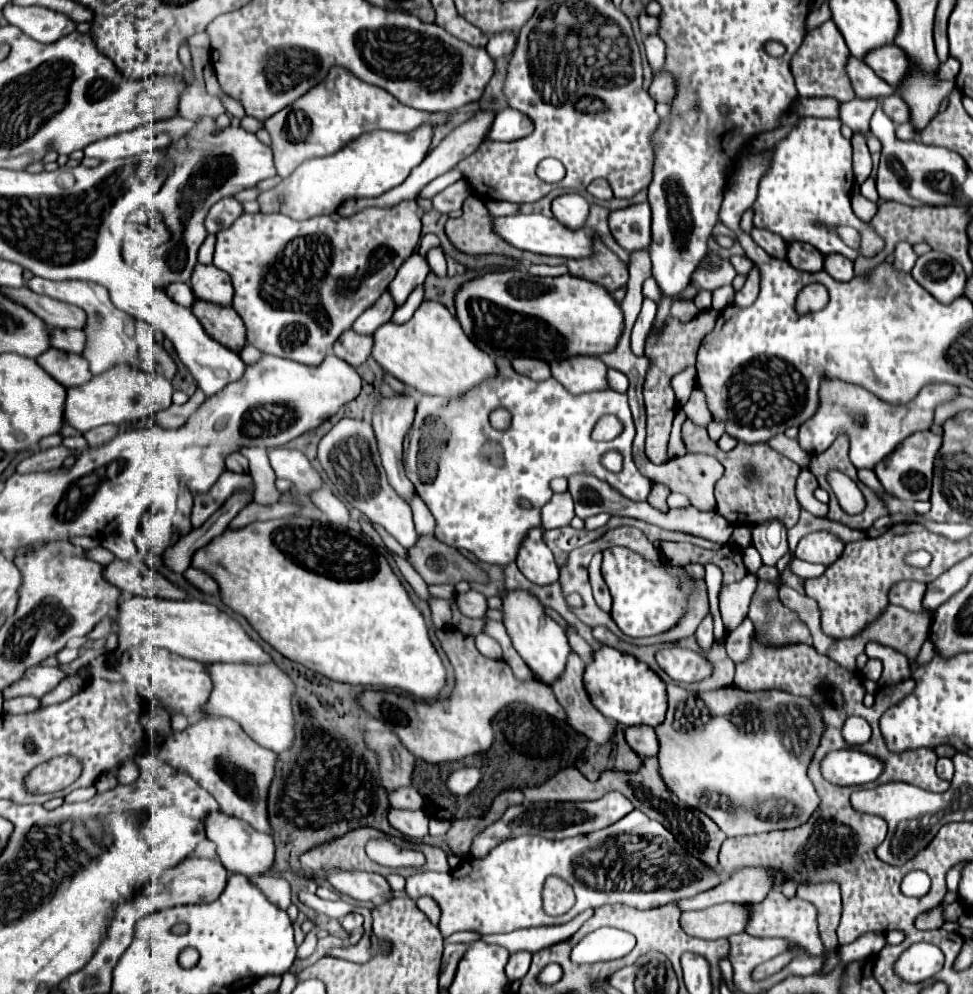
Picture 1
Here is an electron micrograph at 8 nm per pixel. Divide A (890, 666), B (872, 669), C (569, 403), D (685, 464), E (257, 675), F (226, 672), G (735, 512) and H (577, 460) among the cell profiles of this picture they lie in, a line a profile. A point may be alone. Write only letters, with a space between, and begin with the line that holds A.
A
B
C H
D
E F
G

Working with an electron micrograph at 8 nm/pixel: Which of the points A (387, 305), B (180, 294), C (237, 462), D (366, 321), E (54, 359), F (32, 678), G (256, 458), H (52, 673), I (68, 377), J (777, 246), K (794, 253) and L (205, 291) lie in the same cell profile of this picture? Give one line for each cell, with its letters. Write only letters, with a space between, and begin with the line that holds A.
A D
B
C
E I
F H
G
J
K
L

